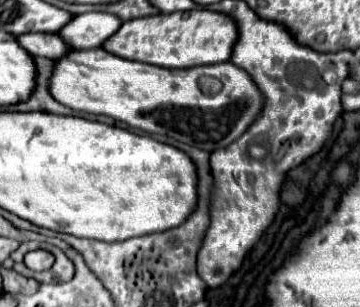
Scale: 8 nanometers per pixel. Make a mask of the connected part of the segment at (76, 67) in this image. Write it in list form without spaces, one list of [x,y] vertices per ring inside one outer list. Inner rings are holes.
[[[85,49],[85,51],[69,51],[53,65],[53,75],[49,79],[49,93],[61,105],[67,105],[75,111],[87,111],[97,115],[109,115],[117,121],[127,123],[133,129],[141,129],[153,135],[167,135],[175,141],[201,147],[205,151],[213,151],[217,147],[225,147],[237,137],[241,137],[247,127],[257,119],[263,107],[263,95],[251,77],[235,67],[233,63],[217,63],[217,65],[201,65],[191,69],[165,69],[157,65],[145,65],[137,61],[119,59],[103,49]],[[199,77],[215,77],[221,81],[221,91],[215,95],[207,95],[199,89]]]

